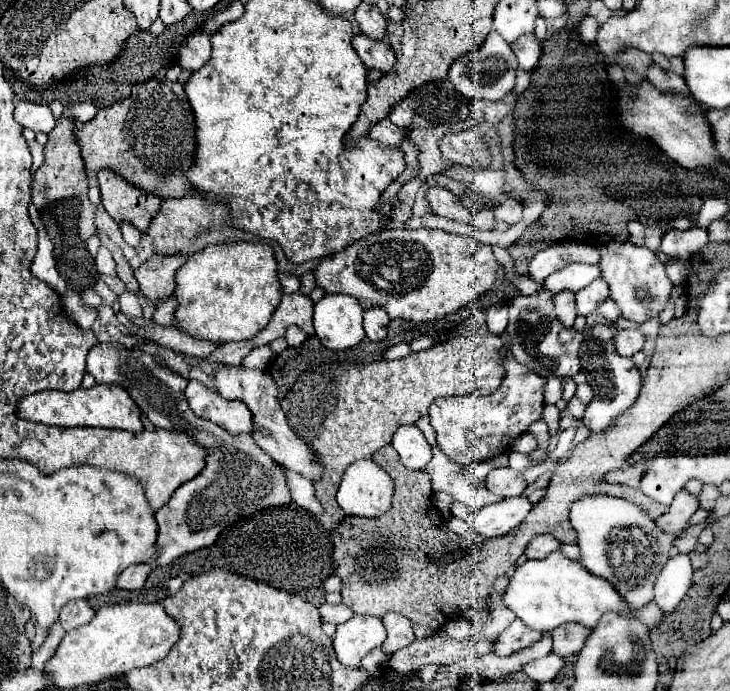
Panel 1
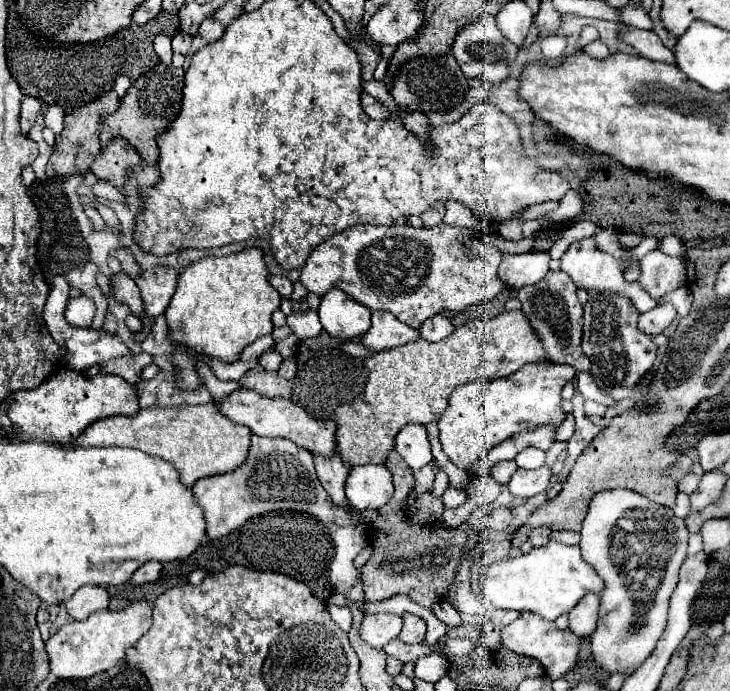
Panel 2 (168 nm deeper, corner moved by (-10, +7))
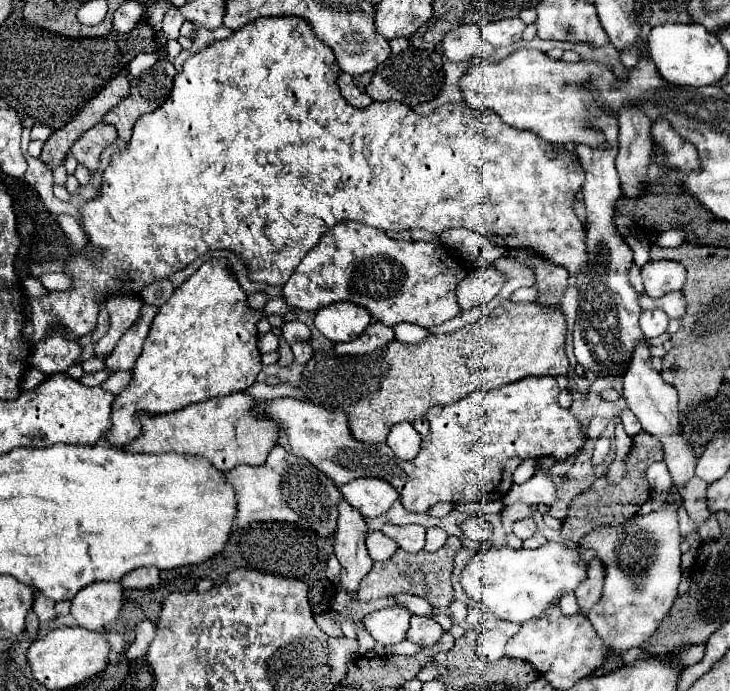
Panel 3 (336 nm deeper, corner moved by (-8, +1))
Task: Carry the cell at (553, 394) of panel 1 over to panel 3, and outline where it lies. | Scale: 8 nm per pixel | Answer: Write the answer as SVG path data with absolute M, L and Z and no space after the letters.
M629 409L624 410L621 414L621 420L626 433L628 433L630 437L634 437L634 435L640 433L640 429L642 429L642 427L640 427L640 421L636 419L632 411Z

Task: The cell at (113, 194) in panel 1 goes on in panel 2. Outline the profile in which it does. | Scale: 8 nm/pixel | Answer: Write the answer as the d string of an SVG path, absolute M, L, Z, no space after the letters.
M116 137L106 147L102 147L100 157L92 163L92 173L100 181L108 181L114 187L122 189L130 169L140 163L142 163L140 155L124 139Z

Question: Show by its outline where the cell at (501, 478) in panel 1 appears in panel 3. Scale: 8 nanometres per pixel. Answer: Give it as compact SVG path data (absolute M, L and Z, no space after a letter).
M540 471L526 483L514 485L502 499L504 505L512 505L514 501L524 501L528 505L552 505L556 501L556 485L546 475L546 471Z

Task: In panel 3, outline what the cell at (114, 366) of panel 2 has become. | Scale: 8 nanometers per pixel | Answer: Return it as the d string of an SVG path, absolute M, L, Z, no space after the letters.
M96 371L96 373L86 373L84 377L80 377L78 381L82 383L82 385L86 385L86 387L96 387L96 385L100 385L108 375L112 375L110 371Z

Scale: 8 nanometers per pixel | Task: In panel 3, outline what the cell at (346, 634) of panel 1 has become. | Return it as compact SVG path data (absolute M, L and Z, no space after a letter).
M384 607L364 617L366 631L380 643L392 645L406 639L412 613L404 607Z

